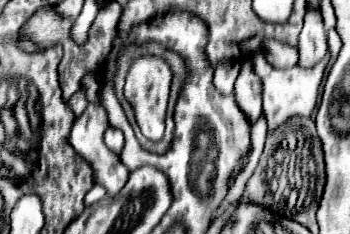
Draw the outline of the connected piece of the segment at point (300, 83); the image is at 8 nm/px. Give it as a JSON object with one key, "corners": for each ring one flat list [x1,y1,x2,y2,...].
{"corners":[[254,52,250,56,250,62,252,62,252,68,254,72,262,78,264,82,264,116,266,116,266,122,268,122,268,132,272,134,274,130,278,130,288,118,292,116,310,116,316,108,316,100,318,100,318,86,322,82,322,76,324,76,324,68,326,68,326,62,328,62,328,56,314,68,310,70,302,70,300,66,294,66,294,68,288,68,288,70,278,70,278,68,272,68,264,54,262,52]]}

